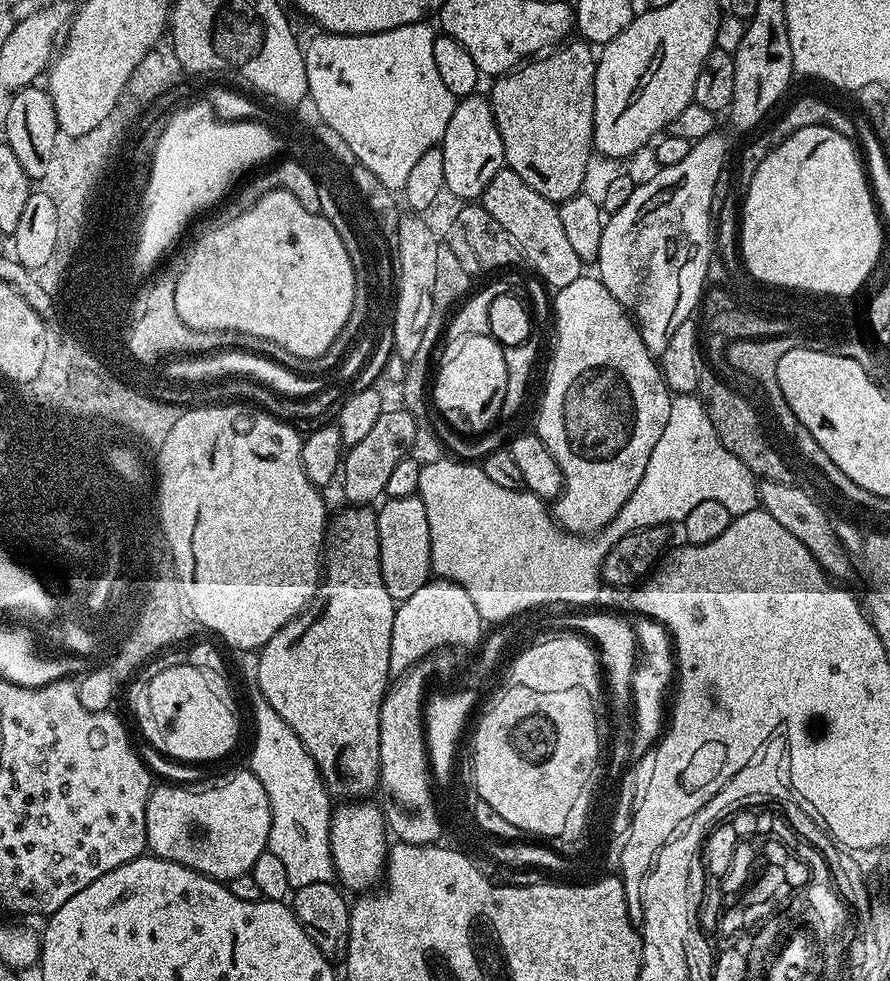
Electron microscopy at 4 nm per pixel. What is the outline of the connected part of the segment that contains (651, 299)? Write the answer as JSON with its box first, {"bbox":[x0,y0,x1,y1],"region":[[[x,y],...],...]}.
{"bbox":[598,134,728,358],"region":[[[713,134],[695,141],[690,154],[686,154],[686,158],[682,158],[682,162],[674,162],[674,166],[666,166],[665,168],[657,167],[655,169],[656,173],[645,184],[637,183],[633,187],[626,206],[622,206],[616,212],[611,213],[604,225],[602,242],[600,243],[600,255],[598,257],[598,265],[600,264],[598,279],[606,286],[606,290],[610,290],[610,294],[614,294],[617,302],[628,309],[632,319],[636,321],[636,329],[642,334],[642,342],[646,342],[646,346],[651,350],[652,355],[657,358],[666,350],[666,342],[670,338],[670,334],[674,334],[674,330],[678,330],[678,326],[682,326],[682,322],[693,319],[694,313],[692,311],[695,310],[696,306],[698,308],[702,297],[705,295],[703,292],[708,279],[708,261],[714,253],[714,247],[712,247],[712,220],[714,224],[714,211],[710,208],[711,195],[718,176],[726,169],[724,159],[728,156],[728,140],[726,137],[720,135]]]}

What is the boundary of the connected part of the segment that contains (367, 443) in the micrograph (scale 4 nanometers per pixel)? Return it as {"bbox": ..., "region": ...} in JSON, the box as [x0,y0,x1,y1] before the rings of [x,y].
{"bbox":[343,410,417,506],"region":[[[385,410],[380,413],[378,422],[374,422],[374,427],[368,431],[366,438],[351,445],[343,453],[344,496],[349,505],[372,506],[384,496],[384,487],[390,479],[390,473],[394,471],[394,466],[398,466],[398,462],[409,455],[412,443],[417,438],[417,421],[405,410]]]}

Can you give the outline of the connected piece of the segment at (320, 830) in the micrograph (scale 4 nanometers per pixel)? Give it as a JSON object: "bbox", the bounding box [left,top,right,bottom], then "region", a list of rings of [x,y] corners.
{"bbox":[250,698,336,889],"region":[[[262,698],[256,704],[256,737],[252,740],[250,770],[262,782],[266,798],[270,798],[272,825],[267,851],[282,862],[292,889],[314,886],[314,882],[333,883],[336,867],[330,850],[330,826],[334,804],[328,787],[298,734]]]}

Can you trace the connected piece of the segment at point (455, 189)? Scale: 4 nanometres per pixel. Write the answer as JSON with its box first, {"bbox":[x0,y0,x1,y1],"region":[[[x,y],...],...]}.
{"bbox":[442,94,505,202],"region":[[[473,94],[457,99],[454,114],[450,114],[450,126],[442,141],[445,156],[444,187],[452,191],[460,202],[476,202],[491,184],[500,169],[505,167],[502,134],[494,122],[494,110],[487,95]]]}

